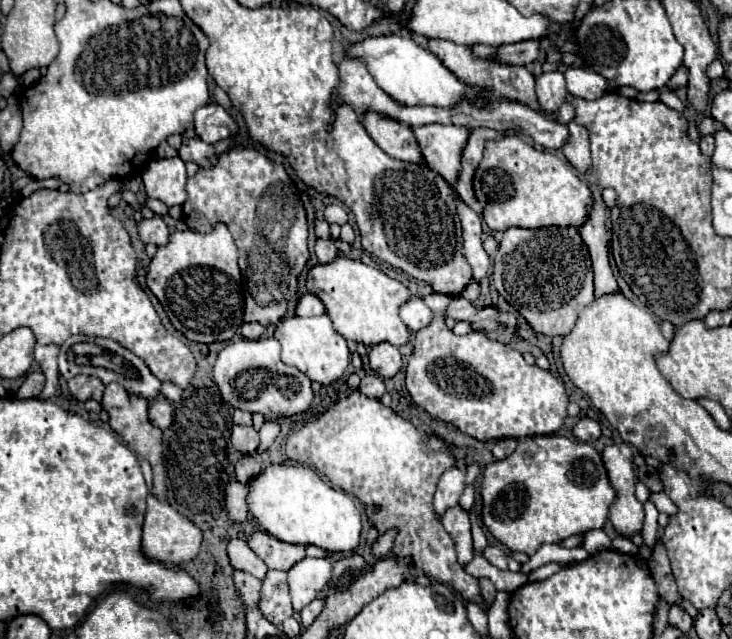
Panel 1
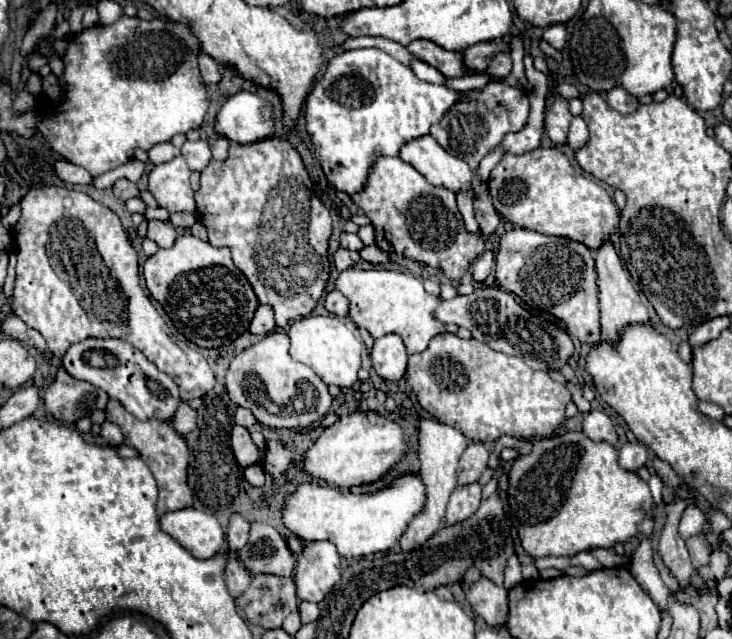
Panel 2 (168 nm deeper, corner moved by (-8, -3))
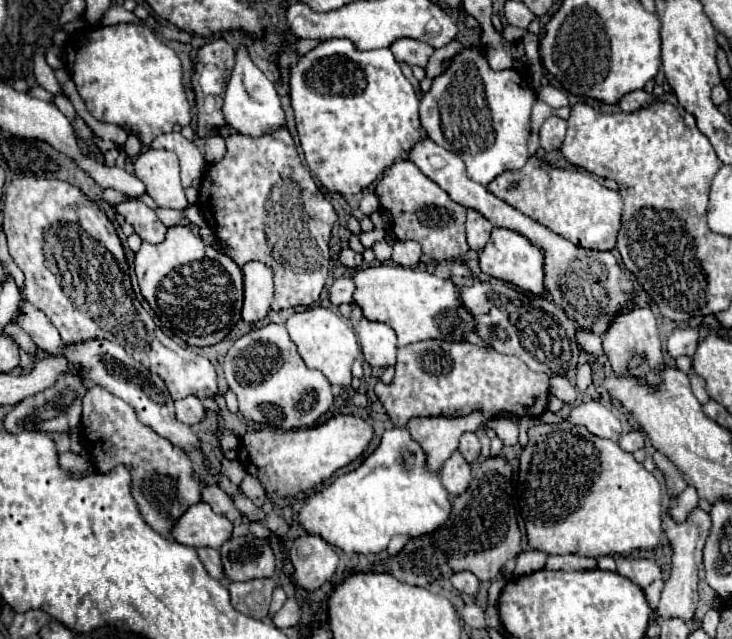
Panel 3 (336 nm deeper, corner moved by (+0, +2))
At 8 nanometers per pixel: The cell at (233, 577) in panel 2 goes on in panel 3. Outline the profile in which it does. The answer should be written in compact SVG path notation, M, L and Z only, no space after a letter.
M200 548L198 556L204 562L204 566L206 566L206 570L208 570L208 574L212 578L216 578L216 580L224 578L224 566L222 566L222 558L220 558L218 550L214 550L214 548Z

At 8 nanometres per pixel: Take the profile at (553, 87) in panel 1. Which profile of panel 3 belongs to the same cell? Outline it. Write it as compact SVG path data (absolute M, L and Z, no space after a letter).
M550 116L540 128L540 146L544 150L556 150L562 146L564 134L566 134L566 120L558 116Z

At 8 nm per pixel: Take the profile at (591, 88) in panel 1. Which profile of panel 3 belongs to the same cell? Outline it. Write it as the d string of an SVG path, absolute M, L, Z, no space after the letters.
M636 90L636 92L630 92L630 94L622 96L620 102L618 102L618 106L620 106L624 112L634 112L634 110L646 106L650 100L652 100L650 94L646 94L644 90Z

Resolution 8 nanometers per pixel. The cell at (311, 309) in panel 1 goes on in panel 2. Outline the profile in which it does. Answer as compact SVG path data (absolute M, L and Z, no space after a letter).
M332 291L324 299L324 307L338 317L344 317L348 313L348 297L344 297L340 291Z

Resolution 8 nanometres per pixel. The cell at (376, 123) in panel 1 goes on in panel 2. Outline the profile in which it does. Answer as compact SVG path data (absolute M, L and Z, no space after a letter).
M424 135L406 143L400 151L400 159L420 171L428 183L452 189L454 193L468 191L474 197L468 163L444 151L434 137Z

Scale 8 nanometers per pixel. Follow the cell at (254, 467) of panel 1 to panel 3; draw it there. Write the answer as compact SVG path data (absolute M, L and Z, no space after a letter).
M224 458L222 460L222 470L230 478L230 482L234 482L234 484L240 484L244 480L244 476L246 476L246 470L238 460L226 460Z

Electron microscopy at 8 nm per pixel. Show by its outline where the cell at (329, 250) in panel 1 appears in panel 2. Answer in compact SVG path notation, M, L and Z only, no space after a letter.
M338 249L334 253L334 265L338 271L350 269L360 261L360 253L358 251L350 251L350 249Z

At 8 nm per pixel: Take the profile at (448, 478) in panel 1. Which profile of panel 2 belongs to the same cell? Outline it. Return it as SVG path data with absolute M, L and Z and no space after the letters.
M470 443L460 457L458 465L458 485L468 485L480 479L484 469L488 467L488 449L482 443Z

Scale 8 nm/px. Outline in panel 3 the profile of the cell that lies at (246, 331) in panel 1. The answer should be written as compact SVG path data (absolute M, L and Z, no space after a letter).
M248 262L242 266L244 272L244 308L242 320L244 322L258 322L266 318L270 312L272 302L272 270L260 262Z

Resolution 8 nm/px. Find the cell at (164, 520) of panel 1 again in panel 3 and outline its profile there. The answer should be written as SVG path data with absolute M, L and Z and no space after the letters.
M198 502L190 506L172 526L170 536L192 548L220 548L232 532L232 522L220 514L214 514L210 504Z

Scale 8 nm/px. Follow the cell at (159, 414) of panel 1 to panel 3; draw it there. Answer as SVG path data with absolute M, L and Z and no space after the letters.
M188 396L188 398L182 398L182 400L176 400L176 418L188 426L196 424L202 420L204 416L204 406L202 402L196 398L196 396Z

